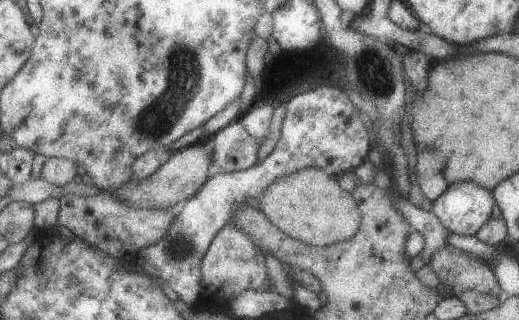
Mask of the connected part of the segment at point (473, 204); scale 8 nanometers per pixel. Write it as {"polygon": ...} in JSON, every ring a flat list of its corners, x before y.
{"polygon":[[471,182,448,184,447,189,433,200,430,212,448,232,474,236,492,217,494,201,489,191]]}

